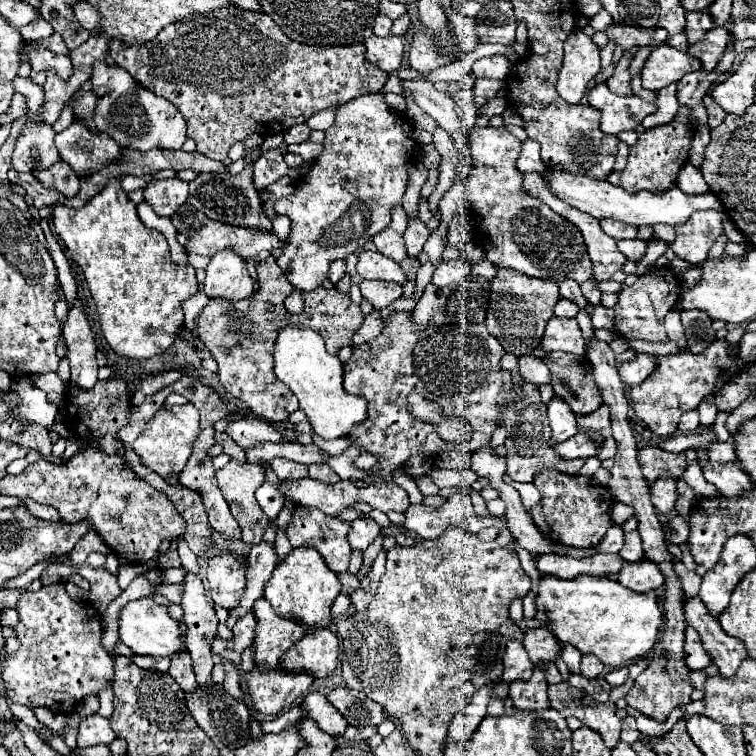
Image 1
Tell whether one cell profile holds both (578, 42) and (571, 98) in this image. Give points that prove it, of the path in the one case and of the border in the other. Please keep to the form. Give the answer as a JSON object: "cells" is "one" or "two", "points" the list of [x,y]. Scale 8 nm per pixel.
{"cells":"one","points":[[578,67]]}

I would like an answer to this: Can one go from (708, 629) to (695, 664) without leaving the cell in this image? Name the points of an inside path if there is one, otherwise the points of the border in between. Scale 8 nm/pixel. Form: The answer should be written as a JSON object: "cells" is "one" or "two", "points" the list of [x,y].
{"cells":"two","points":[[687,625],[696,629],[696,632],[700,635],[702,646],[710,655],[710,658],[712,658],[713,663]]}

